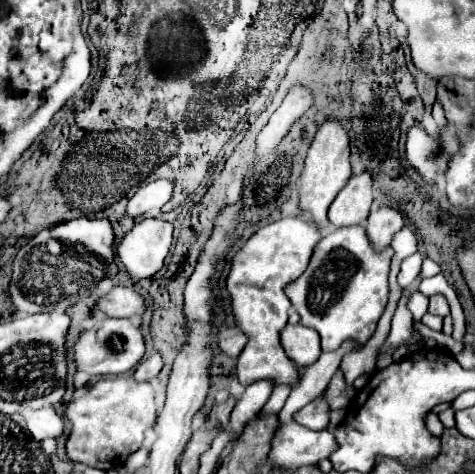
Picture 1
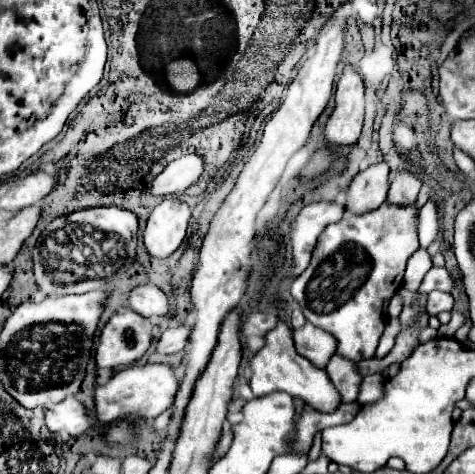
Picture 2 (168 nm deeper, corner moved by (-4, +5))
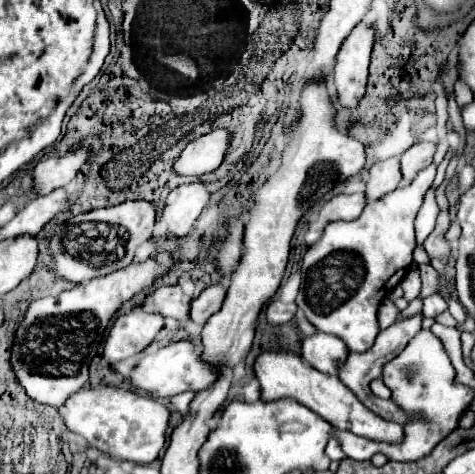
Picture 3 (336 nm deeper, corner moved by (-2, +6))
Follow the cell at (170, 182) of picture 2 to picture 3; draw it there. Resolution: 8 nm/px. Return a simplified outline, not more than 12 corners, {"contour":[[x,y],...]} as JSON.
{"contour":[[212,130],[190,142],[174,172],[198,178],[214,172],[228,132]]}

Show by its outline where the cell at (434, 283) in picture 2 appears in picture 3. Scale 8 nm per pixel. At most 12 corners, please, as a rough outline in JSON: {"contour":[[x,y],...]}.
{"contour":[[410,270],[402,280],[404,298],[410,302],[420,294],[420,274]]}

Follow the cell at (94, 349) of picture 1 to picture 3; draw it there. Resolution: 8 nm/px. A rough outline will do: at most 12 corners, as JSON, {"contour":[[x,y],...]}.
{"contour":[[134,308],[118,316],[102,358],[114,364],[142,352],[162,316]]}

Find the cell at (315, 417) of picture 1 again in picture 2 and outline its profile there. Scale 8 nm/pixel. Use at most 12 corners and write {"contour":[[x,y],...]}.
{"contour":[[334,355],[328,377],[344,397],[356,401],[362,375],[358,363]]}

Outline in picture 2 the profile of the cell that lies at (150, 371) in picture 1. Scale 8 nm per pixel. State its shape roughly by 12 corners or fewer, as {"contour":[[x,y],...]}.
{"contour":[[190,323],[170,327],[158,339],[158,353],[170,355],[188,345]]}

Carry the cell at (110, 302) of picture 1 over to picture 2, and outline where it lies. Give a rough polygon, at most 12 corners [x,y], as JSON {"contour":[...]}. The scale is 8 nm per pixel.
{"contour":[[152,283],[132,289],[126,305],[144,317],[170,313],[168,295]]}

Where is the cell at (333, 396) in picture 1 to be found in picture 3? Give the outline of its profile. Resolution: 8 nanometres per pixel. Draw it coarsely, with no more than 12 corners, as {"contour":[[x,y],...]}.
{"contour":[[420,264],[422,281],[419,297],[437,293],[440,283],[430,264]]}

